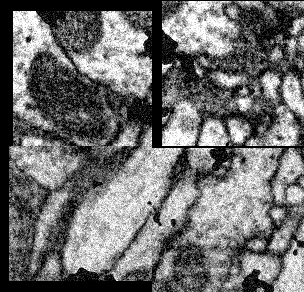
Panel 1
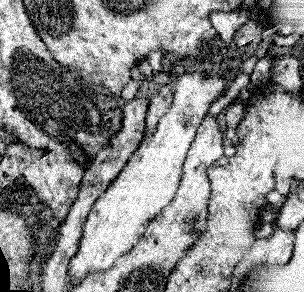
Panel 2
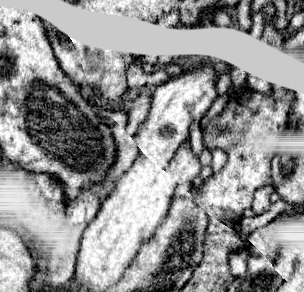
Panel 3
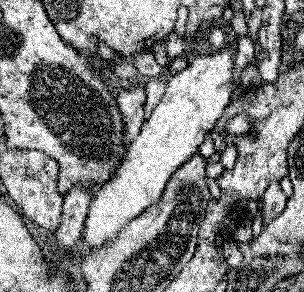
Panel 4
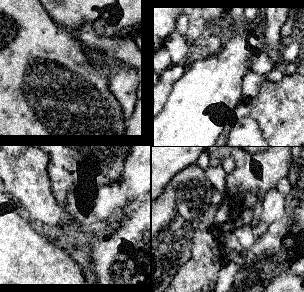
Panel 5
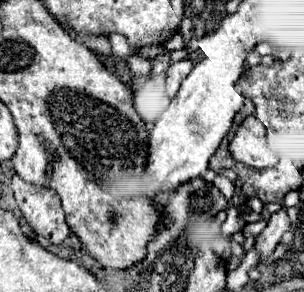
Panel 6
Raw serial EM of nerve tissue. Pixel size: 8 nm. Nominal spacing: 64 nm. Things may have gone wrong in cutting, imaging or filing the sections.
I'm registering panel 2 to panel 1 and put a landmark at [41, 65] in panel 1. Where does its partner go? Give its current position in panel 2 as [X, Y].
[16, 57]

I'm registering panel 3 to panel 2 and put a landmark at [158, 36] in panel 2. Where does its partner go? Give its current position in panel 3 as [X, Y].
[167, 8]

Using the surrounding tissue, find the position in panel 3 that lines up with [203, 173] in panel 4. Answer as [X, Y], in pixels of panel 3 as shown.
[191, 181]

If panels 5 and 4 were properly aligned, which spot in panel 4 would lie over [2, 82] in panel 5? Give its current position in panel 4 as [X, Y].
[13, 93]

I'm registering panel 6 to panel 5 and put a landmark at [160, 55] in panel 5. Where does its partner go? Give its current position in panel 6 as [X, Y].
[170, 50]

